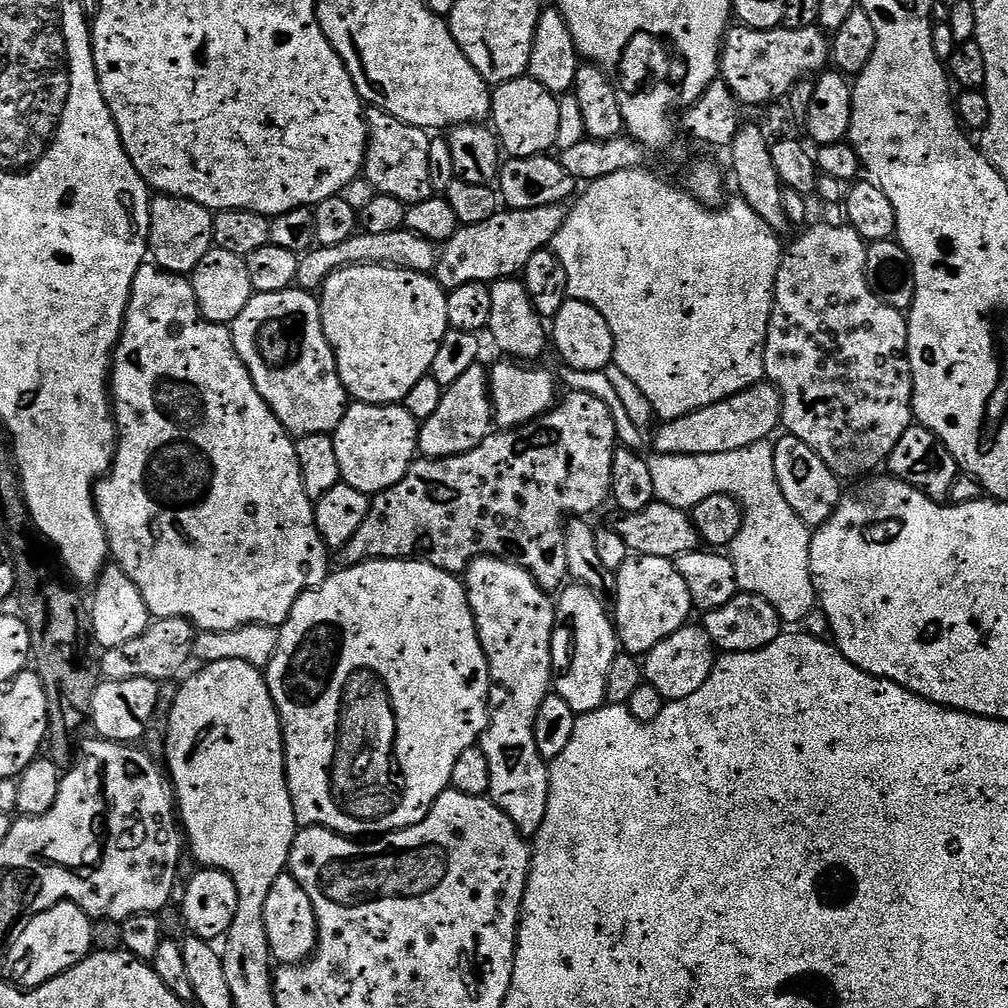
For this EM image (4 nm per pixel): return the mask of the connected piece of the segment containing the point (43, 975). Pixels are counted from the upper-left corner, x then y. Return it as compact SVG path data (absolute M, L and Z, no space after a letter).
M71 902L56 904L45 912L35 913L31 918L33 920L28 925L25 923L7 945L8 957L4 960L4 972L9 976L5 977L15 987L25 990L35 990L38 986L50 982L58 974L70 970L75 964L85 960L94 948L93 921L77 904Z

